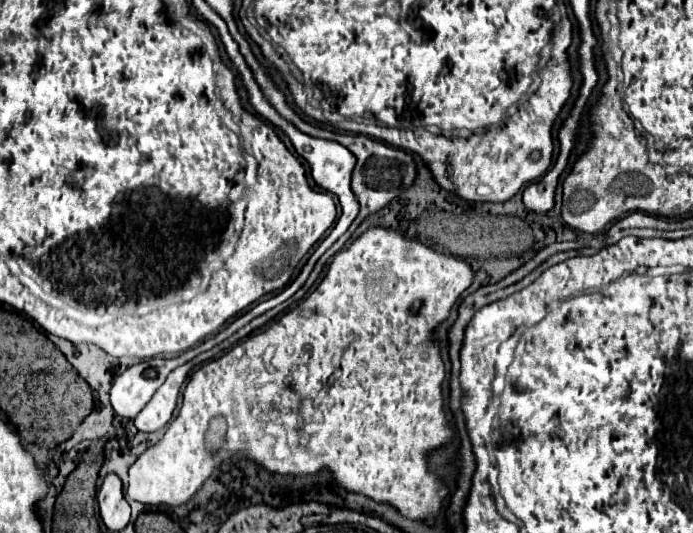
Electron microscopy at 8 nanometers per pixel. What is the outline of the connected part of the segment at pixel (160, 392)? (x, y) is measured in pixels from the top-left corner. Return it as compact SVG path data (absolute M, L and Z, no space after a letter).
M238 330L233 336L225 340L221 344L212 348L207 353L201 353L197 355L195 359L187 361L185 365L173 369L167 377L167 381L157 389L157 393L153 395L153 399L143 407L143 411L139 411L139 415L135 417L135 427L139 431L145 431L145 433L151 433L151 431L159 431L161 427L167 425L167 421L171 419L173 415L173 409L177 405L177 395L179 395L179 389L183 385L183 381L187 379L187 373L199 365L201 361L207 361L211 357L215 357L217 353L227 350L242 339L242 330Z

